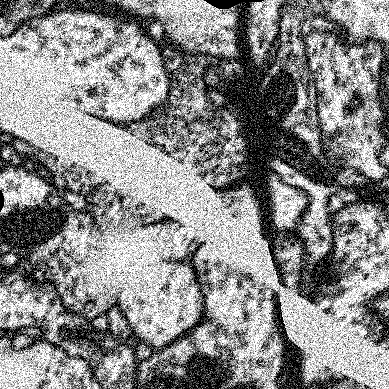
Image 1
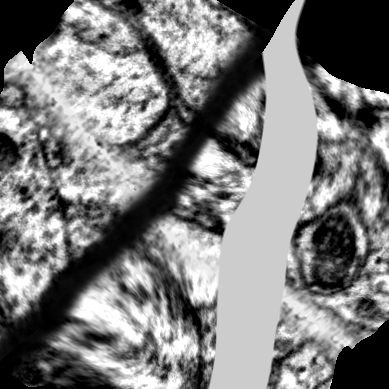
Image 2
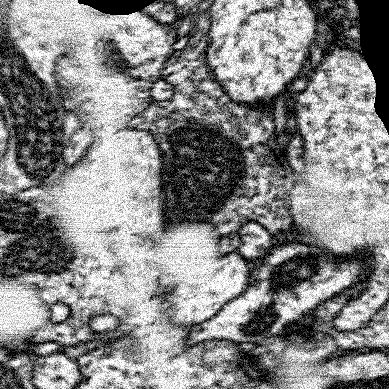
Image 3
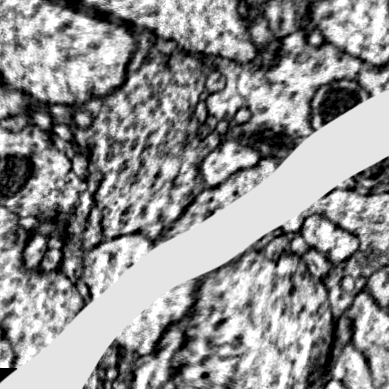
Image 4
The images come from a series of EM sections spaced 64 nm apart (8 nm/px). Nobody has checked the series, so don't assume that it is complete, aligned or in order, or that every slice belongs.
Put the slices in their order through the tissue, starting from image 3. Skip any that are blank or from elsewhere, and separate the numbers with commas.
3, 1, 2, 4

